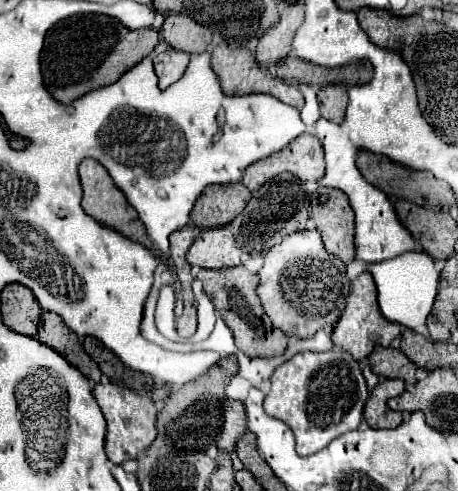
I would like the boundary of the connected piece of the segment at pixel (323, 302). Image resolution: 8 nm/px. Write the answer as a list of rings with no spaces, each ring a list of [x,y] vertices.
[[[316,230],[294,232],[284,238],[264,256],[264,266],[258,276],[258,296],[274,328],[298,338],[310,338],[316,330],[336,324],[350,294],[346,266],[324,250]]]

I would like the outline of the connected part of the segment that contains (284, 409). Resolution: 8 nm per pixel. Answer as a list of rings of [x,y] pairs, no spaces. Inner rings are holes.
[[[344,350],[300,352],[278,366],[270,380],[272,388],[264,400],[264,410],[290,426],[300,456],[310,456],[326,448],[334,438],[356,430],[362,420],[362,410],[368,400],[366,380],[358,362]]]

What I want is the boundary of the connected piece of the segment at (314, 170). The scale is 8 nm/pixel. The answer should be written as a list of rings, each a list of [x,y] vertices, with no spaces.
[[[300,134],[278,154],[250,164],[248,174],[244,172],[242,184],[248,190],[256,190],[268,180],[286,172],[302,182],[320,180],[324,176],[324,148],[314,134]]]

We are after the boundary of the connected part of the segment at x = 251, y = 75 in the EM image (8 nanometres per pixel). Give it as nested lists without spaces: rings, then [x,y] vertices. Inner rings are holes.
[[[220,44],[214,48],[212,52],[212,70],[216,72],[218,80],[220,80],[220,86],[222,86],[222,92],[228,94],[228,96],[242,96],[242,94],[270,94],[270,96],[276,96],[278,100],[294,106],[294,108],[302,108],[304,106],[304,98],[302,98],[302,92],[298,90],[296,84],[290,84],[286,80],[278,80],[278,78],[272,78],[270,72],[254,60],[254,56],[246,50],[246,48],[228,48],[226,44]]]

